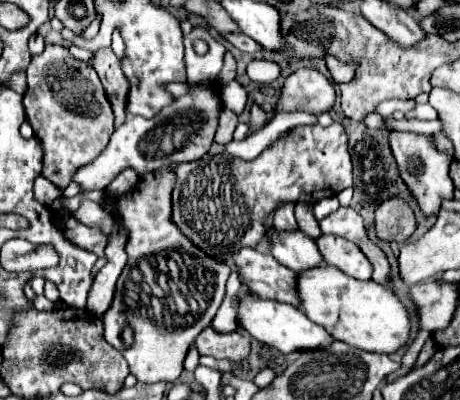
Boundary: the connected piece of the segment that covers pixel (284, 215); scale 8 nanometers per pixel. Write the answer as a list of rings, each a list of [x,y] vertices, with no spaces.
[[[280,206],[280,210],[274,212],[274,224],[272,226],[276,232],[298,230],[298,224],[294,220],[294,208],[292,206]]]

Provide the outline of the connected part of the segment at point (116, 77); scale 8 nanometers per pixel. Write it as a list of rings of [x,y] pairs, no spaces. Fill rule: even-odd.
[[[112,48],[96,50],[92,60],[88,60],[88,66],[92,66],[98,72],[100,80],[102,80],[102,86],[106,90],[106,96],[108,96],[108,100],[112,104],[112,110],[114,110],[114,116],[116,116],[114,124],[116,126],[124,124],[129,82],[122,70],[120,70],[120,62],[114,56]]]

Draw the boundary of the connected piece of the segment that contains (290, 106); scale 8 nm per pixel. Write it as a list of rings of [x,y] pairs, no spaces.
[[[316,68],[294,70],[282,86],[274,112],[310,112],[320,116],[334,106],[336,88],[330,78]]]

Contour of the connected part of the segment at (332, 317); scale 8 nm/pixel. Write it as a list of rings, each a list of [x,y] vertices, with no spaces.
[[[320,266],[316,270],[300,272],[300,308],[306,310],[312,322],[326,326],[326,330],[340,342],[358,350],[376,354],[394,354],[410,342],[410,314],[400,298],[376,284],[374,280],[362,282],[334,266]]]

